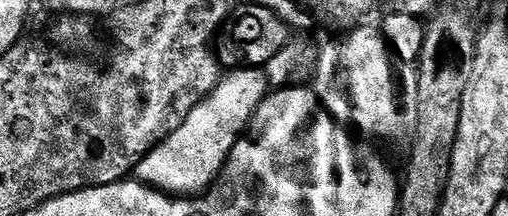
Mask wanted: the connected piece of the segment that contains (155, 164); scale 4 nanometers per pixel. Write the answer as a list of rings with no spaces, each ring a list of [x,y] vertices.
[[[236,69],[230,77],[231,85],[220,84],[213,99],[201,102],[177,131],[144,155],[137,170],[138,180],[172,195],[198,195],[215,184],[231,148],[239,142],[269,92],[266,76],[259,69]]]

